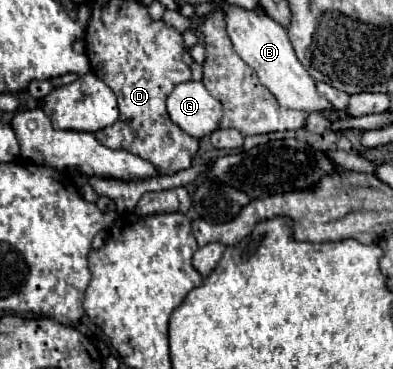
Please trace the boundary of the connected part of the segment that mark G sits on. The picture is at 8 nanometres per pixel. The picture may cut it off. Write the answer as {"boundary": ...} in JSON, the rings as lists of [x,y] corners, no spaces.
{"boundary":[[[201,82],[177,84],[167,98],[167,112],[173,124],[193,138],[203,138],[219,128],[221,102],[215,100]]]}

